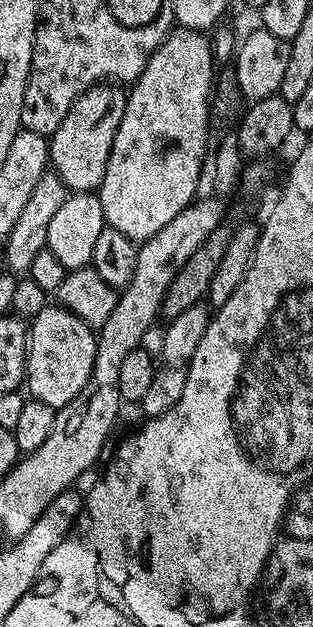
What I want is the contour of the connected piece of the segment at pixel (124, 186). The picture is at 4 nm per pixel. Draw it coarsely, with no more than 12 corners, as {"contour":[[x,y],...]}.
{"contour":[[177,28],[128,91],[99,197],[134,244],[196,199],[210,35]]}

